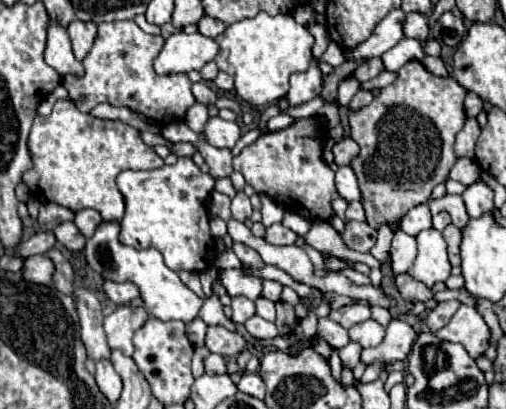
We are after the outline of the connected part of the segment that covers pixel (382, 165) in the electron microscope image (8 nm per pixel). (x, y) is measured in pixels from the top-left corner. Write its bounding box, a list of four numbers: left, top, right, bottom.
[350,60,466,230]

